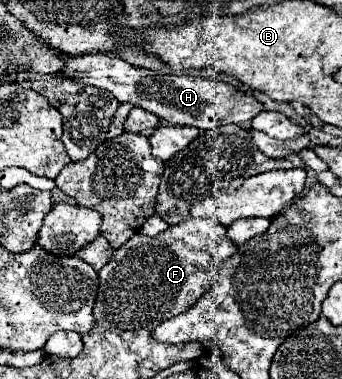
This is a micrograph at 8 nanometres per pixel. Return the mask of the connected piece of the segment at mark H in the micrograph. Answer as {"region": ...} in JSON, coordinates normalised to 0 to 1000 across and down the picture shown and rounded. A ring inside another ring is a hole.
{"region":[[[263,140],[263,145],[175,145],[187,177],[170,203],[211,208],[222,219],[275,224],[322,240],[351,272],[386,272],[398,282],[433,288],[439,298],[485,314],[497,330],[561,330],[573,340],[632,340],[667,325],[719,330],[737,319],[772,282],[725,245],[690,245],[684,230],[591,208],[591,203],[538,203],[538,198],[480,198],[444,182],[386,177],[368,161],[327,150],[316,140]]]}

